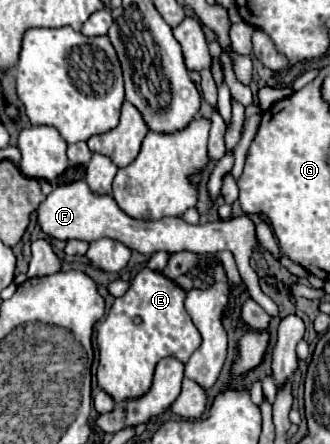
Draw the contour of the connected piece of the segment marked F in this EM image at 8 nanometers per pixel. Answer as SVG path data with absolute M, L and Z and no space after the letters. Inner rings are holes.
M74 181L68 185L56 187L42 203L38 209L38 223L42 231L54 239L82 239L82 241L96 241L102 237L116 239L130 249L142 253L142 255L152 255L156 251L168 251L168 253L178 253L178 251L192 251L192 253L218 253L228 249L238 265L240 275L246 279L246 289L248 295L270 315L278 317L276 303L260 291L258 285L258 275L250 267L250 255L258 245L254 223L242 215L242 217L232 217L230 221L216 221L216 223L206 223L206 225L190 225L180 217L162 217L160 221L144 221L144 219L134 219L126 215L118 203L114 201L112 195L100 197L98 193L92 193L86 181Z

